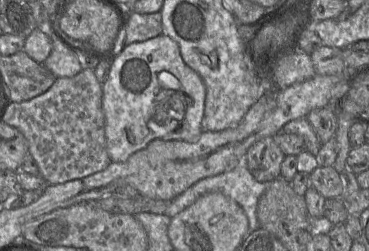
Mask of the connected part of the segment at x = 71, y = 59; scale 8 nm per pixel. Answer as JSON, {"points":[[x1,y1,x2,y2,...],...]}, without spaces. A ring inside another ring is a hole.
{"points":[[50,25,49,27,38,28,45,32,52,42,52,51,44,61,43,66,57,78,73,77,80,73,83,69,74,49,71,49,62,41,56,27]]}

